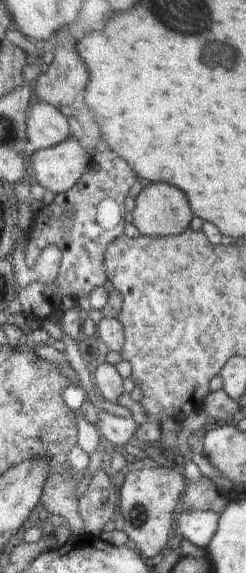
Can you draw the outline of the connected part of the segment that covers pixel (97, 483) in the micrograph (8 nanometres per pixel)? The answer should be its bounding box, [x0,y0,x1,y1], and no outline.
[79,469,118,538]

